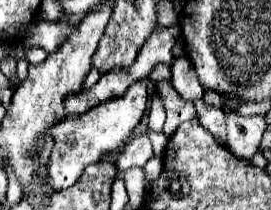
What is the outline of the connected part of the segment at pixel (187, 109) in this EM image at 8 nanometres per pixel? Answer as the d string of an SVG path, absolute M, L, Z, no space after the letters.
M162 80L156 86L156 92L158 92L160 102L166 108L164 134L170 138L182 122L196 118L196 108L194 108L192 100L184 100L178 92L174 92L174 86L170 84L170 80Z

